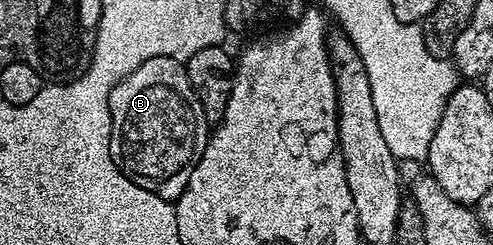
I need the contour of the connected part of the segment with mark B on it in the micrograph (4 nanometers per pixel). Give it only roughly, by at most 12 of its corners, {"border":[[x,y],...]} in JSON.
{"border":[[142,61],[108,94],[110,153],[179,199],[210,125],[185,64]]}

